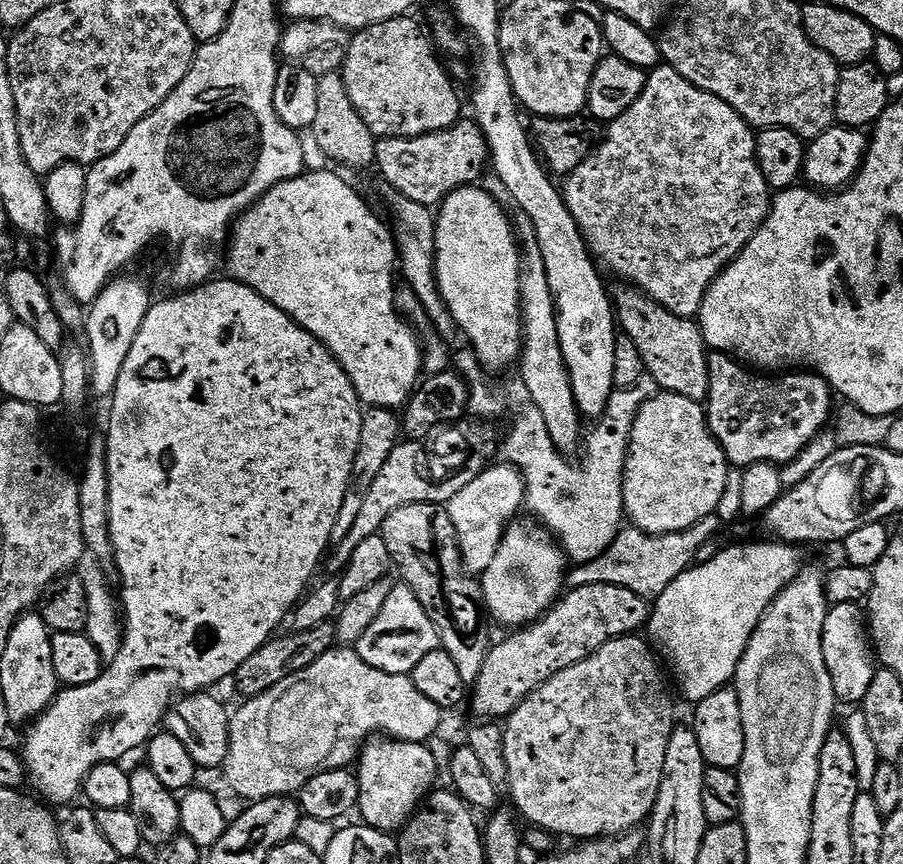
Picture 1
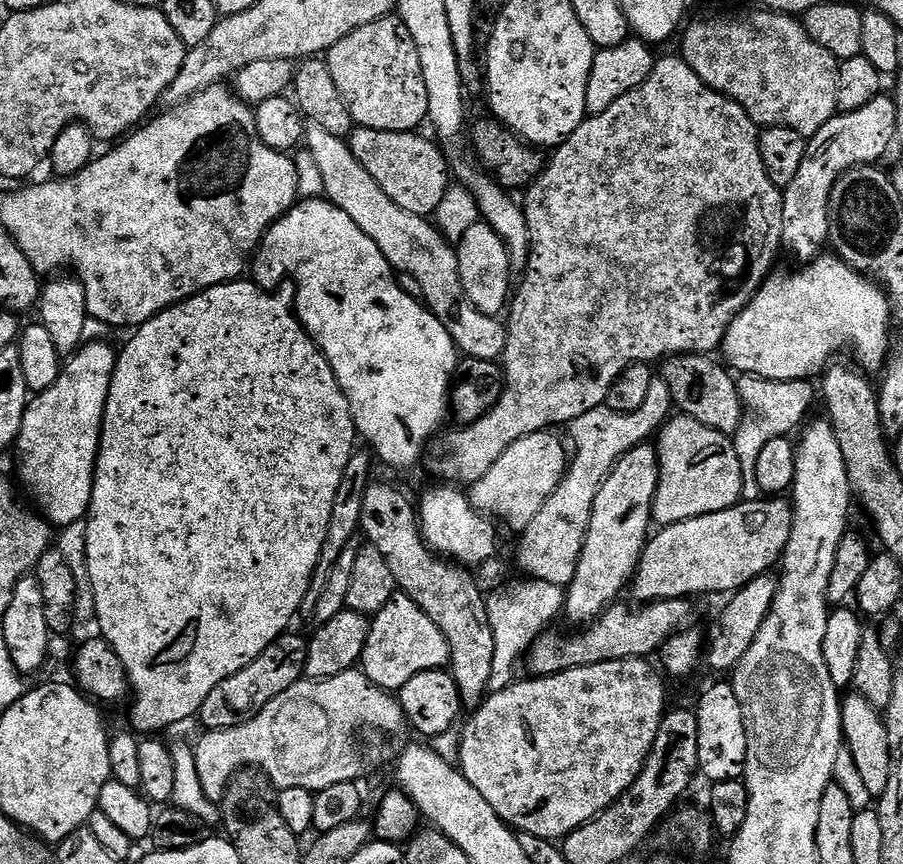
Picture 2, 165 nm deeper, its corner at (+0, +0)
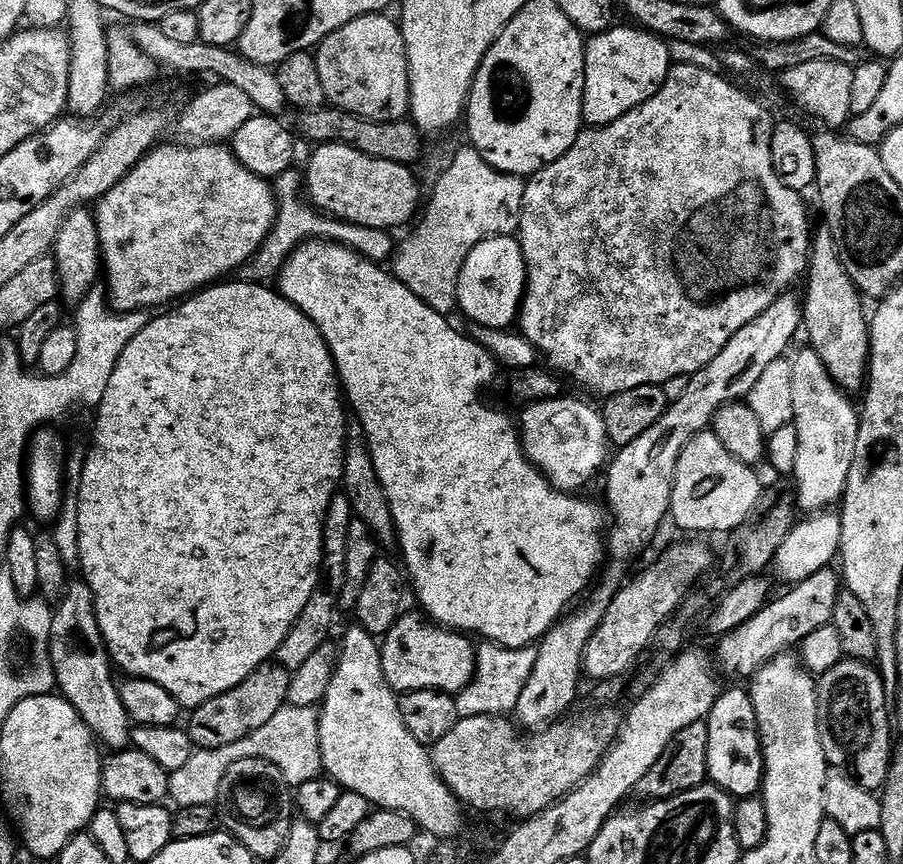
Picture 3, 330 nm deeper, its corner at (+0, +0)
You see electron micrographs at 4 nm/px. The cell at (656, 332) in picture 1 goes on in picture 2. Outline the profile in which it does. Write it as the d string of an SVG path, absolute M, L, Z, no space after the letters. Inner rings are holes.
M708 354L669 356L663 361L662 378L670 386L673 405L683 415L718 430L723 436L732 438L739 433L746 417L746 404L742 399L742 388L736 385L737 377L723 363L715 364Z

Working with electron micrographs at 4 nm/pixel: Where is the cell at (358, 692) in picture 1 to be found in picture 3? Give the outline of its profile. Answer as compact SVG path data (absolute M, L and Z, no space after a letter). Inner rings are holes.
M286 706L262 726L262 730L254 730L242 742L234 742L234 746L222 746L218 750L205 748L193 751L190 762L182 766L182 770L171 773L168 777L168 795L171 803L185 808L186 806L215 805L218 798L218 786L222 778L226 778L226 770L234 766L234 762L242 762L242 758L258 758L270 762L284 775L284 781L290 786L298 786L302 782L310 782L321 775L324 763L320 753L320 714L313 708L294 708Z

